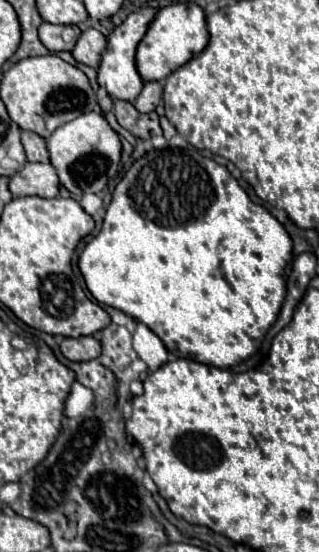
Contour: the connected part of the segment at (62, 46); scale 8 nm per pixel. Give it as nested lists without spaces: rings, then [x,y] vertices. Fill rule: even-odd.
[[[42,22],[40,26],[40,40],[42,44],[50,50],[50,52],[60,52],[60,50],[72,50],[78,36],[80,36],[80,28],[78,26],[70,26],[70,32],[74,32],[70,36],[70,40],[64,40],[62,38],[62,32],[64,32],[64,26],[56,26],[56,24],[50,24],[50,22]]]

